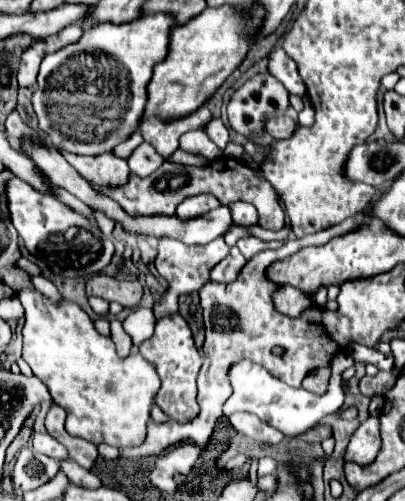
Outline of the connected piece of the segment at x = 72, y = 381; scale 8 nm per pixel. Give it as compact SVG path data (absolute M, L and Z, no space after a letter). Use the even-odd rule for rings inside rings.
M32 286L22 288L18 294L18 300L22 302L26 312L26 322L22 328L22 334L24 334L22 358L30 364L34 374L48 386L54 402L66 410L68 432L72 436L80 436L94 444L106 442L116 448L142 444L146 424L150 420L150 408L160 388L160 378L156 376L156 370L152 368L152 364L148 364L140 354L136 356L130 354L126 360L118 358L112 338L100 336L90 316L72 300L60 298L58 302L52 302L48 296L44 296Z

